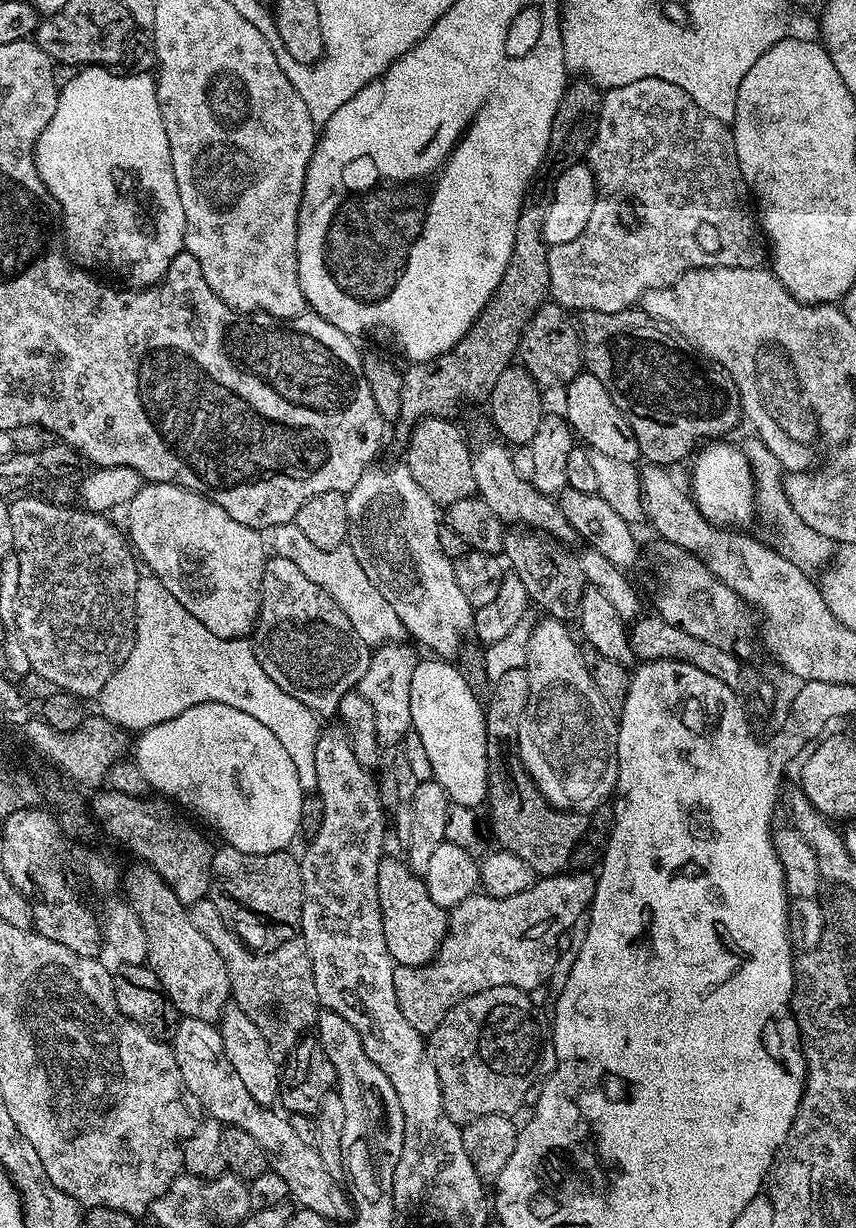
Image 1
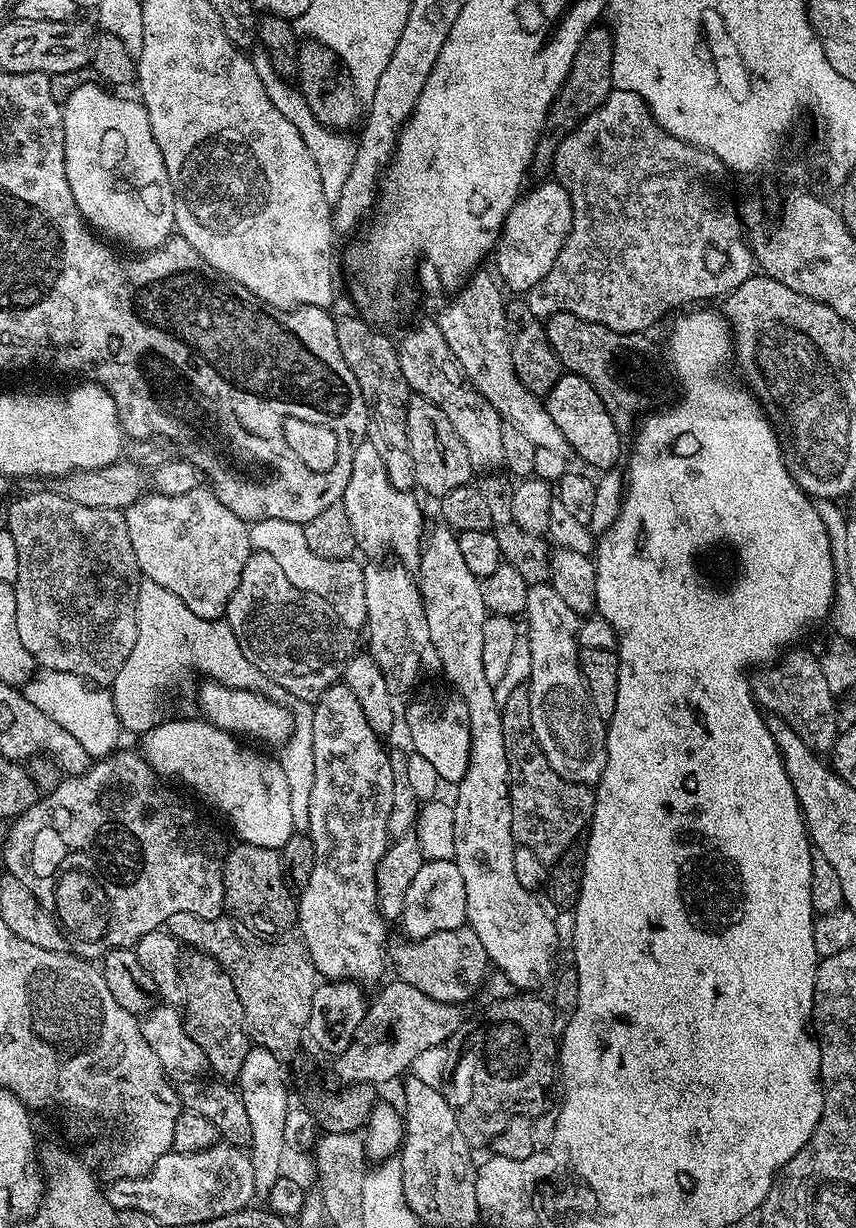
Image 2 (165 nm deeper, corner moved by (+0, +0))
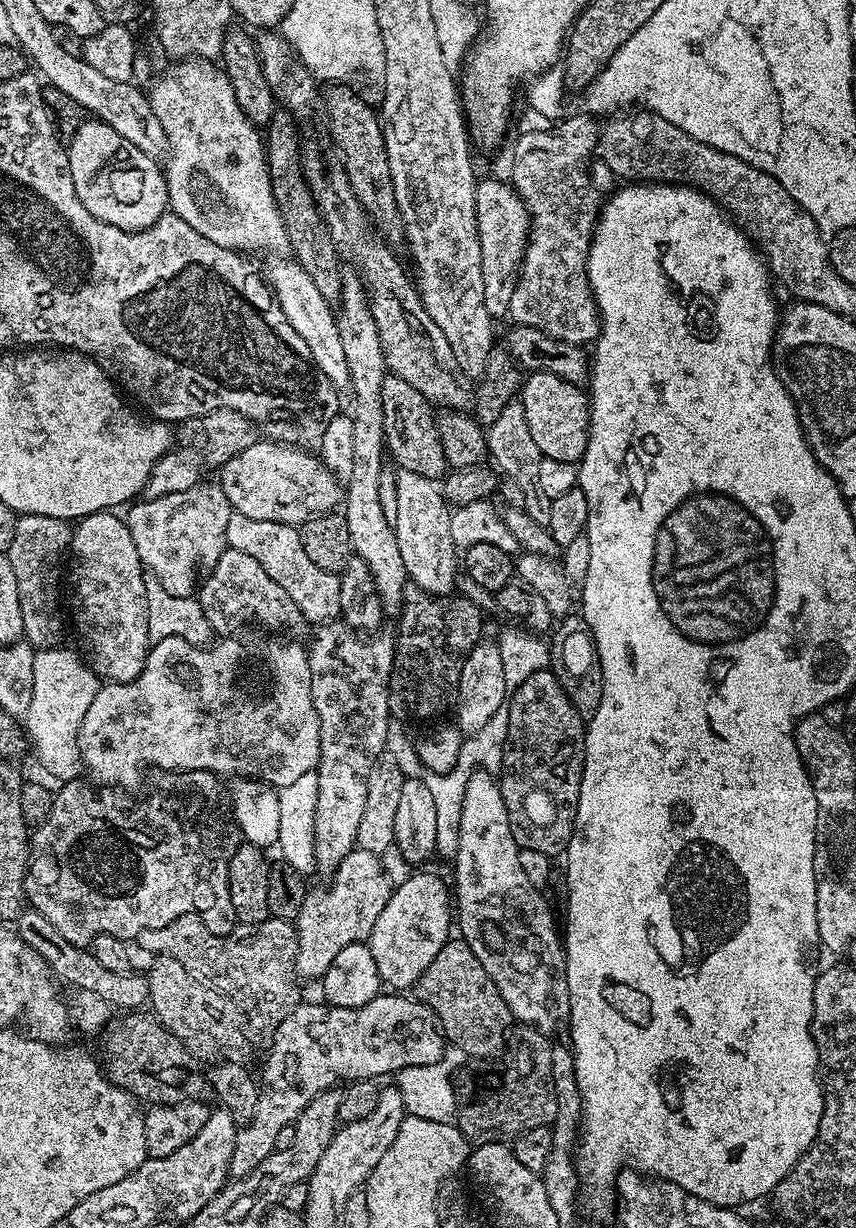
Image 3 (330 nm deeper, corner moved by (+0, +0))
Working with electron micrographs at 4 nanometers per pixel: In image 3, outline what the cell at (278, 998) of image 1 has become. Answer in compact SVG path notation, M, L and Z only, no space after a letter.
M184 918L161 928L142 930L142 934L134 937L134 940L144 952L156 952L152 954L157 957L169 956L183 960L185 964L199 969L213 988L240 1005L247 1027L251 1031L253 1028L261 1032L264 1038L271 1037L276 1027L292 1013L298 1003L297 981L294 979L295 923L269 918L260 924L240 924L230 934L216 936L199 918Z

